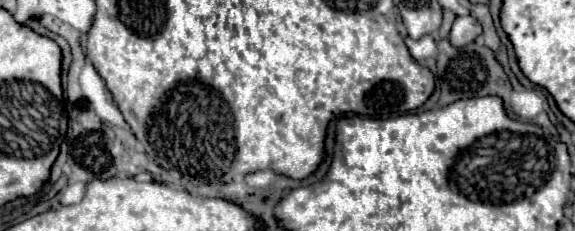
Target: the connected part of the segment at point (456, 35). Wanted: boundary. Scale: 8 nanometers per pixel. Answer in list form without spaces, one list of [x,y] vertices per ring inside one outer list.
[[[460,16],[454,20],[450,30],[450,44],[456,48],[464,48],[472,44],[482,34],[482,26],[474,16]]]

